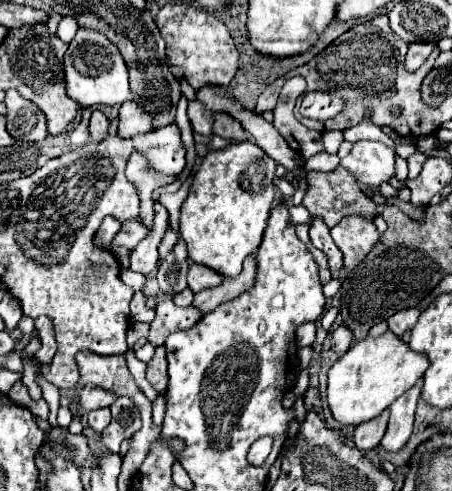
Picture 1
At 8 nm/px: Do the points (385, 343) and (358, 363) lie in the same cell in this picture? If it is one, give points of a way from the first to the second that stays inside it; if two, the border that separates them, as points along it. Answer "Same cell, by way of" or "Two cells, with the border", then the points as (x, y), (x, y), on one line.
Same cell, by way of (372, 356)

